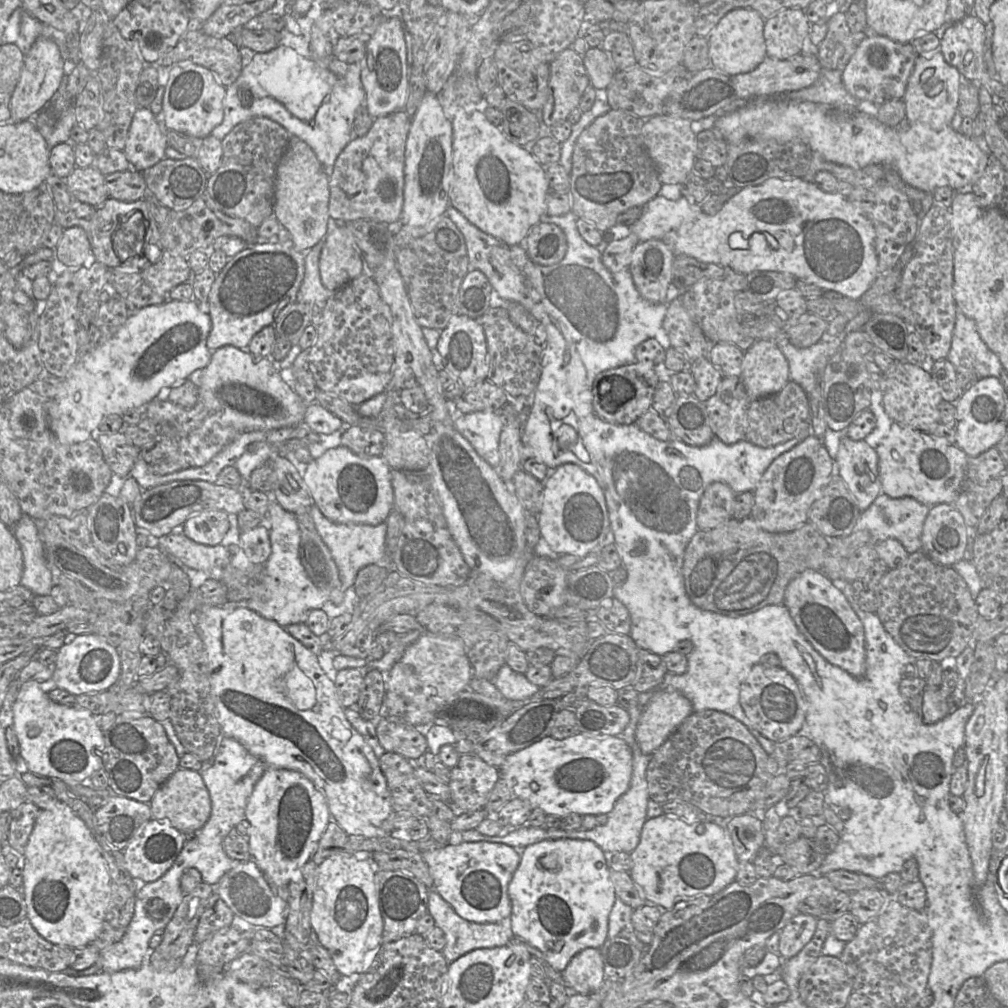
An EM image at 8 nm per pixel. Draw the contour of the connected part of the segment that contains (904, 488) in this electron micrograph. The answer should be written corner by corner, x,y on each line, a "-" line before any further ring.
893,422
876,451
882,493
891,498
911,497
930,507
955,503
968,461
968,456
955,444

